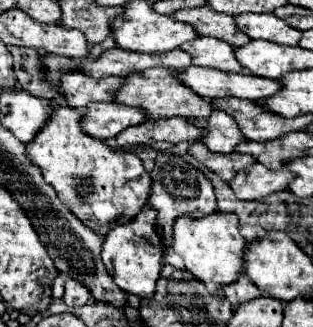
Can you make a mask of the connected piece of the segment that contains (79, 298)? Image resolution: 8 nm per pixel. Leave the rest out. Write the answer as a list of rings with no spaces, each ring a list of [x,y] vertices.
[[[67,279],[63,301],[65,301],[67,305],[71,305],[71,307],[81,307],[81,305],[85,305],[85,303],[91,301],[91,291],[89,291],[85,285],[81,285],[79,281]]]

